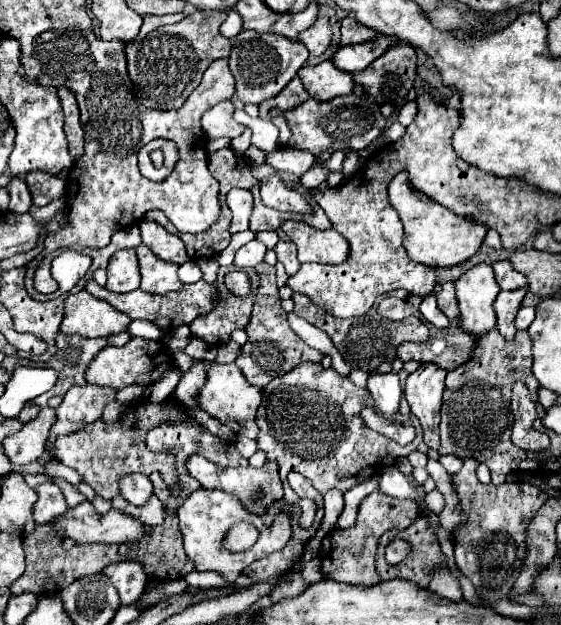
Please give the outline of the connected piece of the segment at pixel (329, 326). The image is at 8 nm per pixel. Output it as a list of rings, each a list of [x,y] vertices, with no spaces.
[[[398,289],[384,294],[377,298],[371,310],[365,316],[361,316],[361,318],[347,318],[347,320],[335,318],[335,316],[327,316],[327,312],[323,312],[323,308],[315,308],[311,304],[311,298],[303,296],[301,292],[293,294],[293,302],[295,302],[295,314],[301,316],[303,320],[307,320],[309,324],[325,330],[329,334],[329,338],[333,340],[335,348],[343,354],[345,362],[351,368],[359,368],[359,370],[365,370],[365,372],[375,372],[381,362],[385,362],[385,360],[391,362],[395,358],[395,350],[397,350],[397,346],[401,342],[425,342],[429,338],[429,328],[419,318],[415,318],[415,316],[399,320],[399,322],[393,322],[393,320],[381,318],[377,314],[379,302],[390,296],[407,300],[409,292],[404,289]]]

